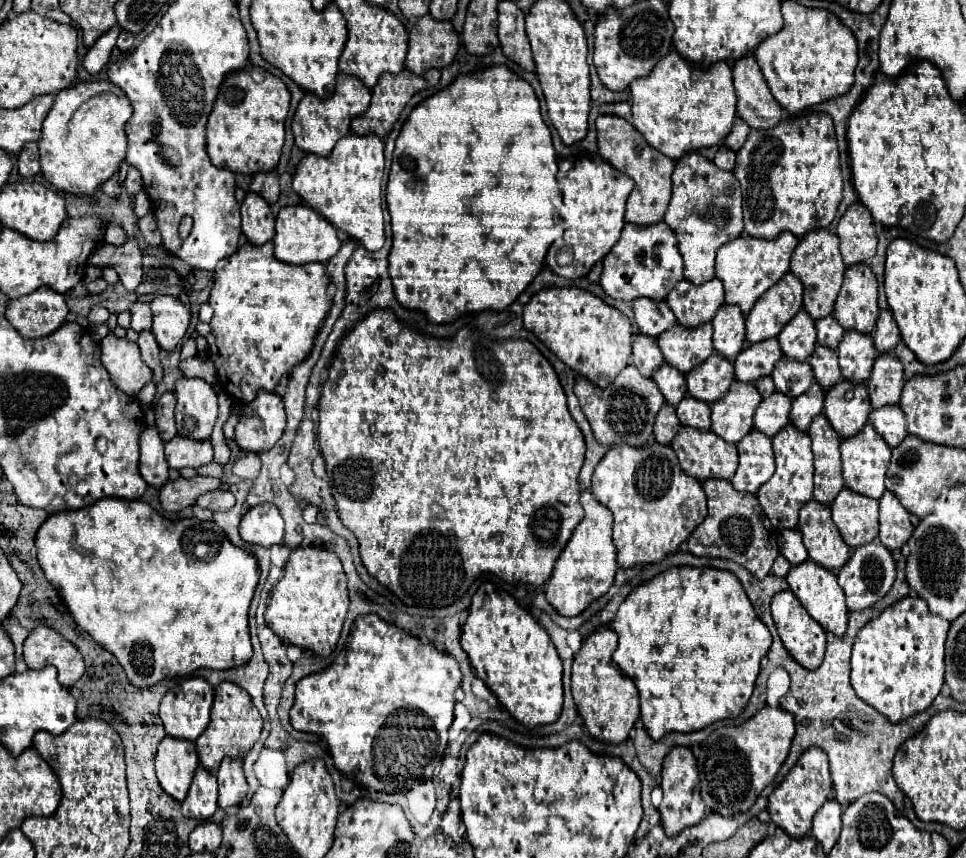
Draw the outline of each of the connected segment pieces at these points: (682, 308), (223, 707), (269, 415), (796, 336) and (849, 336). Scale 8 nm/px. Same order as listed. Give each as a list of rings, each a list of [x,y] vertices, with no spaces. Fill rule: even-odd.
[[[683,279],[667,295],[667,305],[675,313],[679,325],[689,329],[699,327],[709,323],[723,305],[723,283],[711,279],[703,285],[691,285]]]
[[[221,683],[215,689],[215,701],[213,701],[213,709],[211,709],[211,723],[207,725],[207,729],[197,737],[195,745],[199,751],[199,761],[201,767],[207,771],[217,771],[219,763],[225,757],[231,759],[243,759],[253,745],[259,739],[261,733],[261,725],[263,725],[263,717],[257,711],[257,707],[253,705],[249,693],[245,689],[241,689],[235,683]]]
[[[259,393],[251,405],[243,407],[243,415],[235,427],[235,443],[247,453],[269,451],[285,431],[285,409],[283,401],[275,393]]]
[[[805,309],[795,315],[787,327],[779,333],[779,345],[783,349],[783,355],[795,361],[807,361],[811,353],[815,351],[815,321],[807,315]]]
[[[845,333],[837,349],[841,375],[853,385],[865,385],[871,377],[873,361],[877,359],[877,349],[867,333]]]

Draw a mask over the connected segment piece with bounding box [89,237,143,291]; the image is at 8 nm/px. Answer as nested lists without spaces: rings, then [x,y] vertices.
[[[129,237],[121,247],[113,247],[105,243],[89,257],[89,263],[95,267],[113,267],[119,273],[121,283],[129,291],[135,291],[137,285],[141,283],[141,275],[143,275],[141,261],[143,261],[143,253],[135,237]]]

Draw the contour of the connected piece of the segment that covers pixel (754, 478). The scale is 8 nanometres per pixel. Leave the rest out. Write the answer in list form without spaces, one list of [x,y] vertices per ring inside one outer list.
[[[753,429],[743,441],[737,445],[739,449],[739,469],[735,471],[731,485],[737,491],[757,493],[759,487],[773,475],[775,457],[771,439],[757,429]]]

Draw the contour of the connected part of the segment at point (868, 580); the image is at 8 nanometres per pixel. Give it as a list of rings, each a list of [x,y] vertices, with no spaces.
[[[877,541],[855,549],[851,553],[851,559],[837,573],[837,579],[839,579],[839,587],[845,593],[849,611],[863,611],[863,609],[875,605],[881,597],[885,597],[889,593],[889,589],[895,581],[895,563],[893,563],[891,551],[883,549],[883,545],[879,545]]]

